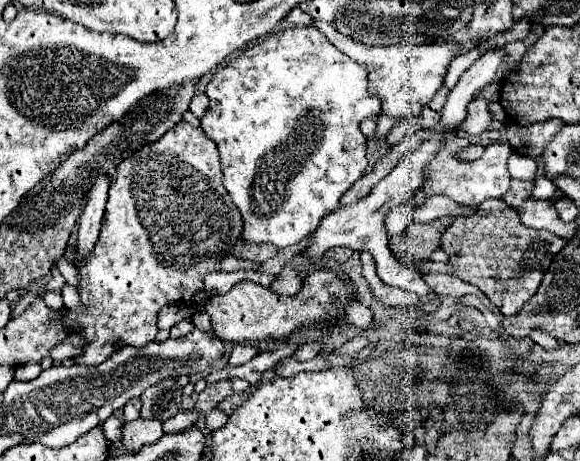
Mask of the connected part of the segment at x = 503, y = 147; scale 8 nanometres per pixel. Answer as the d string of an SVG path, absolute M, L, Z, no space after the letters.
M457 135L457 139L453 139L453 143L449 143L449 147L445 147L445 151L437 155L437 159L433 159L433 167L429 167L429 171L425 173L425 183L413 199L427 199L431 195L443 193L461 205L479 207L485 199L501 199L505 195L511 181L507 171L507 159L513 153L513 147L507 141L495 141L485 147L485 153L481 159L467 163L455 157L457 151L463 149L465 145L467 145L467 139Z

